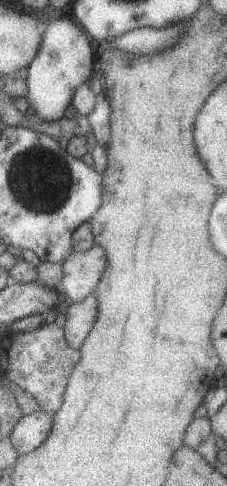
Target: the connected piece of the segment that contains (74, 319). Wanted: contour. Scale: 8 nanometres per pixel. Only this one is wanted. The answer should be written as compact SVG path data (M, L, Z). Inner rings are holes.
M95 293L84 302L71 303L65 308L67 313L67 337L69 344L81 349L94 330L101 315L100 300Z

